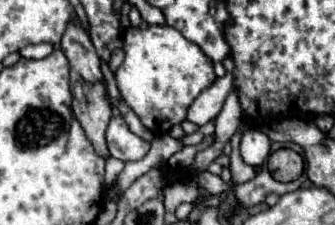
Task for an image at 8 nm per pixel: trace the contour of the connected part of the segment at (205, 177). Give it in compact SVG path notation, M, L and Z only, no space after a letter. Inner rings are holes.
M208 171L199 173L198 185L214 195L229 190L229 184L224 183L220 176L213 175Z

